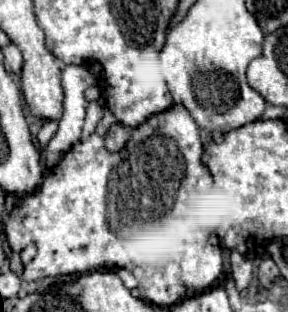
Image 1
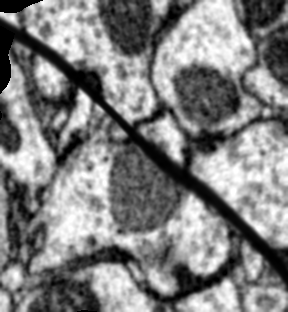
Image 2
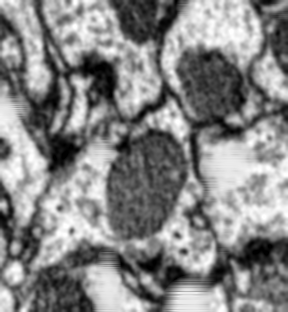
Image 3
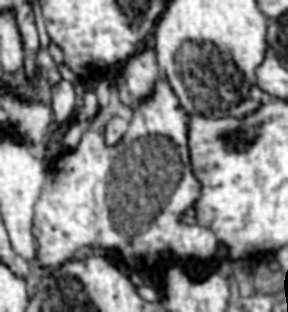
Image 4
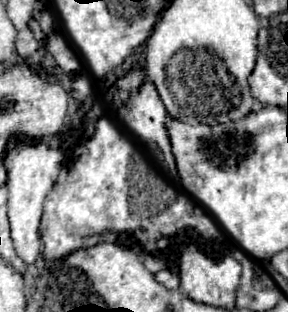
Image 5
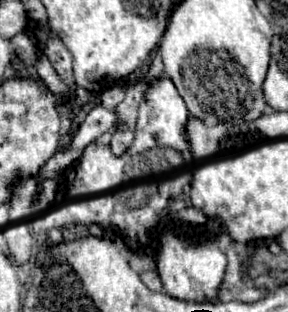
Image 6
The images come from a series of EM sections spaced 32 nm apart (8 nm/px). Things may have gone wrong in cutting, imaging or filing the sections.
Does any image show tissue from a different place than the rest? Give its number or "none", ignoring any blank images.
none

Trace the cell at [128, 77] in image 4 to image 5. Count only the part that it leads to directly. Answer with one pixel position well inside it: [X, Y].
[127, 84]

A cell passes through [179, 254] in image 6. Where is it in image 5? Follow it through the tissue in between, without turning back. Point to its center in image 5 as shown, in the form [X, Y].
[208, 280]

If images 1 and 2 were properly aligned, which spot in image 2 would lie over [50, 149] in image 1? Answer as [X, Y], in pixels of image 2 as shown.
[59, 139]

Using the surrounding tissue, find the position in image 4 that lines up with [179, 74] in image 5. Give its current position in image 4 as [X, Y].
[188, 64]

